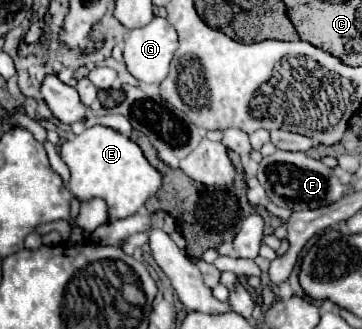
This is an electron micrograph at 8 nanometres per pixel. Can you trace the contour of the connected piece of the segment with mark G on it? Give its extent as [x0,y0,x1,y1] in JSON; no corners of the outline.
[123,16,179,84]

